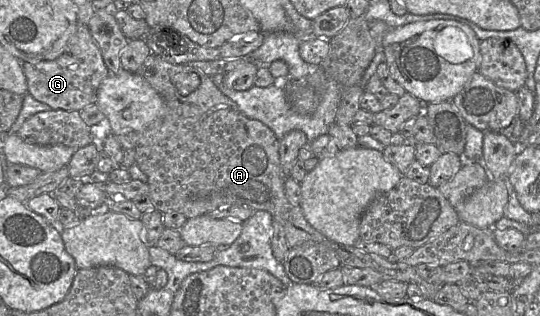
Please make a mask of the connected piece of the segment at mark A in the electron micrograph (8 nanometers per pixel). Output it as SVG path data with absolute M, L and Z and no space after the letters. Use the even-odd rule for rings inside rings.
M150 54L148 58L140 66L140 68L137 70L136 73L140 75L141 77L143 77L157 91L157 93L162 97L165 104L164 114L161 117L159 117L156 121L154 121L152 124L150 124L148 127L146 127L144 130L138 133L138 141L135 147L136 164L140 167L142 172L146 174L148 177L148 185L149 185L148 195L150 195L153 201L154 207L157 211L161 213L167 213L168 211L176 211L185 215L187 219L192 219L201 215L206 215L207 213L223 205L241 205L241 206L249 207L255 211L264 210L264 211L269 212L273 216L273 219L277 220L283 226L286 240L290 249L295 248L308 241L323 244L326 247L332 249L336 253L336 255L338 256L340 260L341 266L357 267L360 269L372 269L378 272L382 276L383 280L415 284L421 288L426 299L434 298L434 296L436 295L441 285L427 283L427 281L425 281L417 273L415 267L406 265L405 263L401 263L401 262L389 261L388 259L383 258L376 254L364 253L356 249L354 246L345 246L345 245L340 245L338 243L332 242L328 238L326 238L323 234L321 234L319 231L317 231L315 228L313 228L309 224L309 222L306 220L301 206L292 205L286 197L286 194L285 194L286 177L282 173L281 165L280 165L280 157L279 157L280 141L277 139L274 132L268 126L263 124L261 121L258 121L255 119L249 119L248 117L246 117L240 111L238 105L234 101L229 99L227 96L225 96L217 87L217 85L214 83L212 78L206 75L202 70L191 67L189 65L185 65L185 64L172 65L171 63L167 62L160 56ZM191 72L196 73L200 77L201 83L199 87L196 90L194 90L192 93L190 93L189 95L183 96L178 92L178 90L172 83L172 77L178 73L191 73Z

